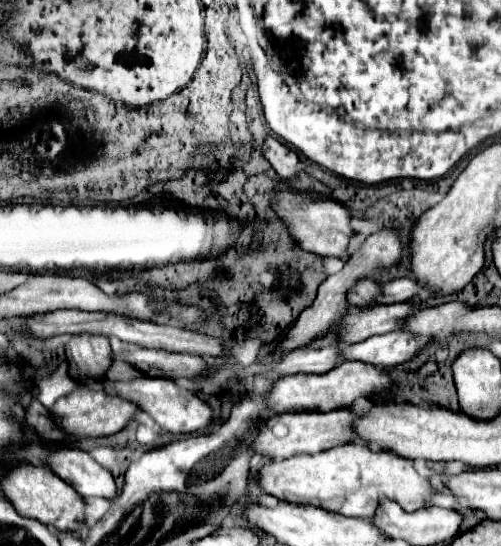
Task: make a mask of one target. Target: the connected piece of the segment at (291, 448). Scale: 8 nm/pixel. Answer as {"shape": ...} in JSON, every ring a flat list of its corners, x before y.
{"shape":[[339,407,329,413,305,411,305,413,275,415,269,421,261,423,259,437,255,437,255,441,253,441,253,453,267,455,273,461,283,461,283,459,299,455,299,453,319,453,319,451,327,451,337,445,357,441,355,433,353,433,353,419,355,419,355,415,347,407]]}

